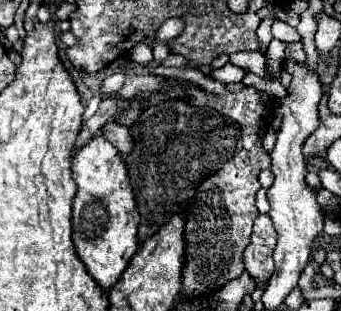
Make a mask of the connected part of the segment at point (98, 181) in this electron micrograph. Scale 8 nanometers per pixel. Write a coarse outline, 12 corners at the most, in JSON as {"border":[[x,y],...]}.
{"border":[[103,137],[71,163],[73,245],[109,291],[137,251],[139,213]]}

